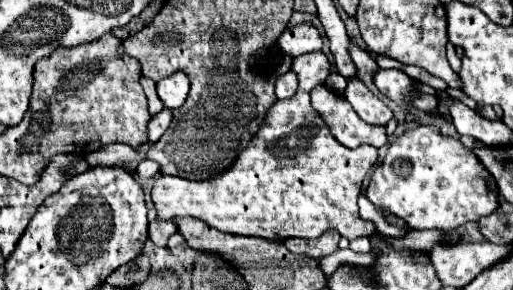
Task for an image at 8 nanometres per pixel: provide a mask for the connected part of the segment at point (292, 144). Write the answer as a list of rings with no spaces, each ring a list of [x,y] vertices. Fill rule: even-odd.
[[[312,51],[308,55],[294,57],[292,69],[298,73],[298,91],[294,97],[278,101],[270,111],[256,133],[256,137],[250,141],[248,149],[238,155],[234,165],[224,171],[222,175],[208,179],[208,181],[188,181],[182,177],[172,175],[160,175],[154,181],[152,187],[152,203],[156,207],[160,221],[170,221],[176,217],[194,217],[210,227],[234,233],[234,235],[252,235],[262,237],[270,241],[284,241],[290,237],[302,237],[302,239],[316,239],[324,231],[334,229],[346,239],[356,237],[370,237],[376,233],[374,223],[364,221],[358,215],[358,195],[360,185],[372,165],[378,159],[378,149],[370,145],[360,145],[358,149],[342,147],[330,133],[328,125],[322,121],[322,117],[314,111],[312,117],[312,105],[310,105],[310,91],[324,83],[328,77],[328,57],[322,51]]]

